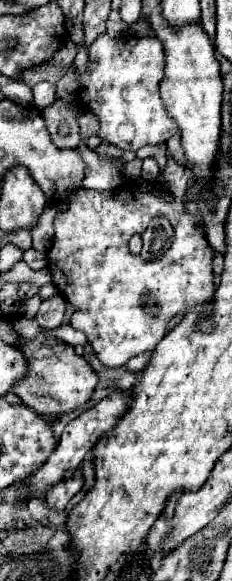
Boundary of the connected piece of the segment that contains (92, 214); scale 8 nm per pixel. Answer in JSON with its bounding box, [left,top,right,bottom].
[48,180,214,368]

